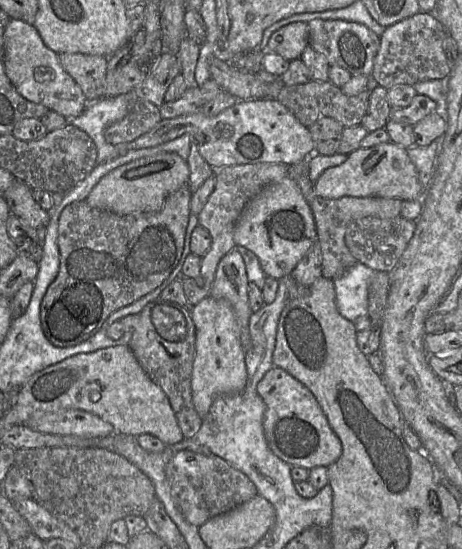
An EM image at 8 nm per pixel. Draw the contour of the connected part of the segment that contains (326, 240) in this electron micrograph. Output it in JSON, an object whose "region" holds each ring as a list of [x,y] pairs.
{"region":[[[345,196],[339,199],[313,197],[307,199],[307,201],[315,222],[316,240],[322,252],[321,276],[335,280],[344,275],[357,262],[345,243],[345,233],[348,225],[357,219],[368,216],[381,219],[395,218],[401,214],[403,200],[383,197]]]}

